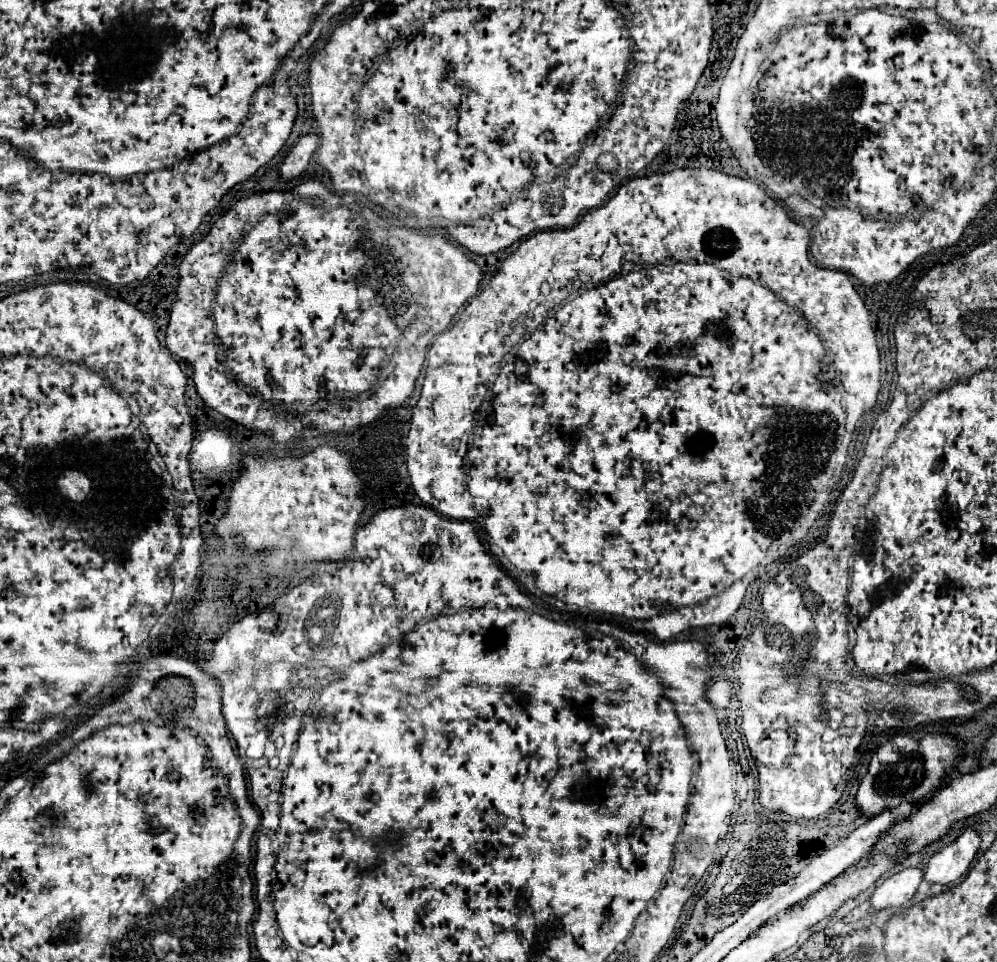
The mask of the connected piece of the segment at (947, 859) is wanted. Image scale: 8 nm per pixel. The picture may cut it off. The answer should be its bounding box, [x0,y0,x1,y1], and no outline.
[924,828,980,886]

